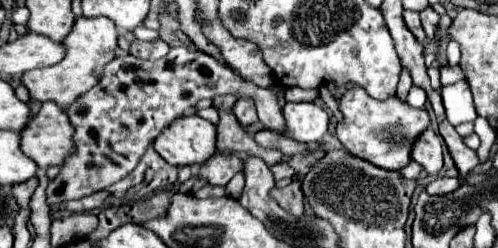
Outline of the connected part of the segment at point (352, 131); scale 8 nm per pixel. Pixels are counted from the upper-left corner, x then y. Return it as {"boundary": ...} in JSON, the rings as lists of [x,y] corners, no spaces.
{"boundary":[[[353,86],[339,98],[339,110],[343,120],[337,124],[337,138],[345,150],[385,170],[401,170],[407,166],[411,162],[411,146],[415,144],[415,138],[431,126],[427,108],[413,108],[397,96],[375,100],[359,86]]]}

